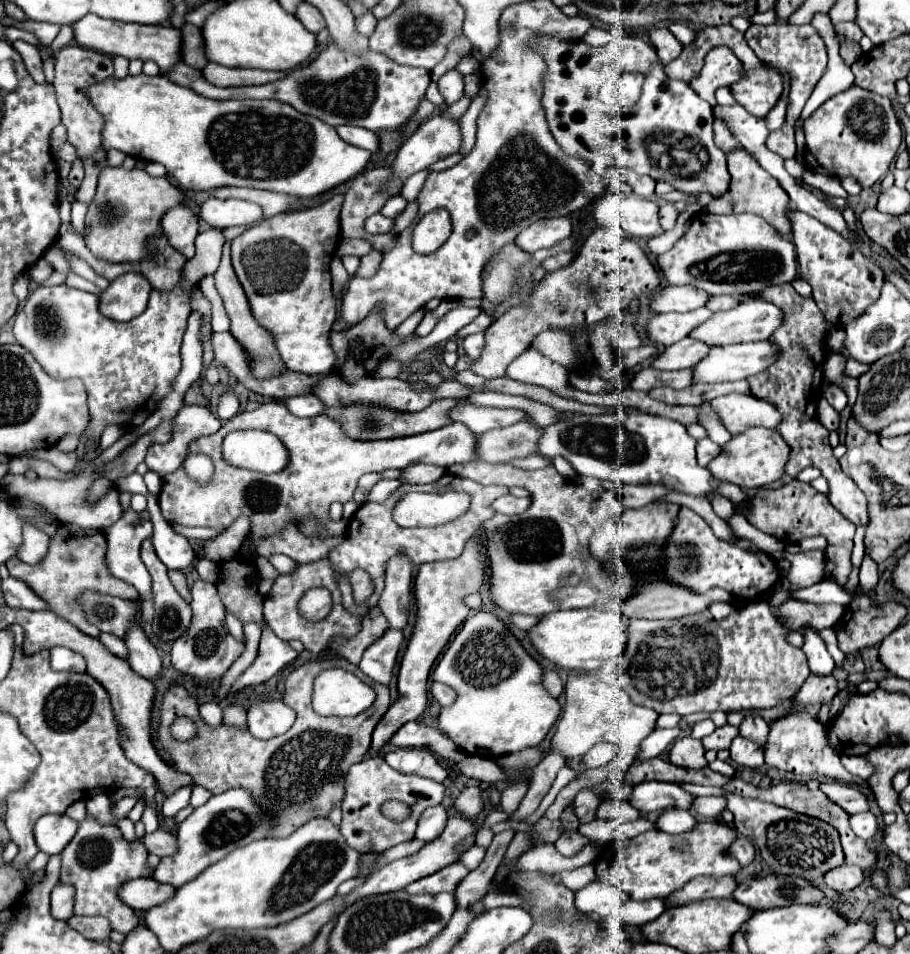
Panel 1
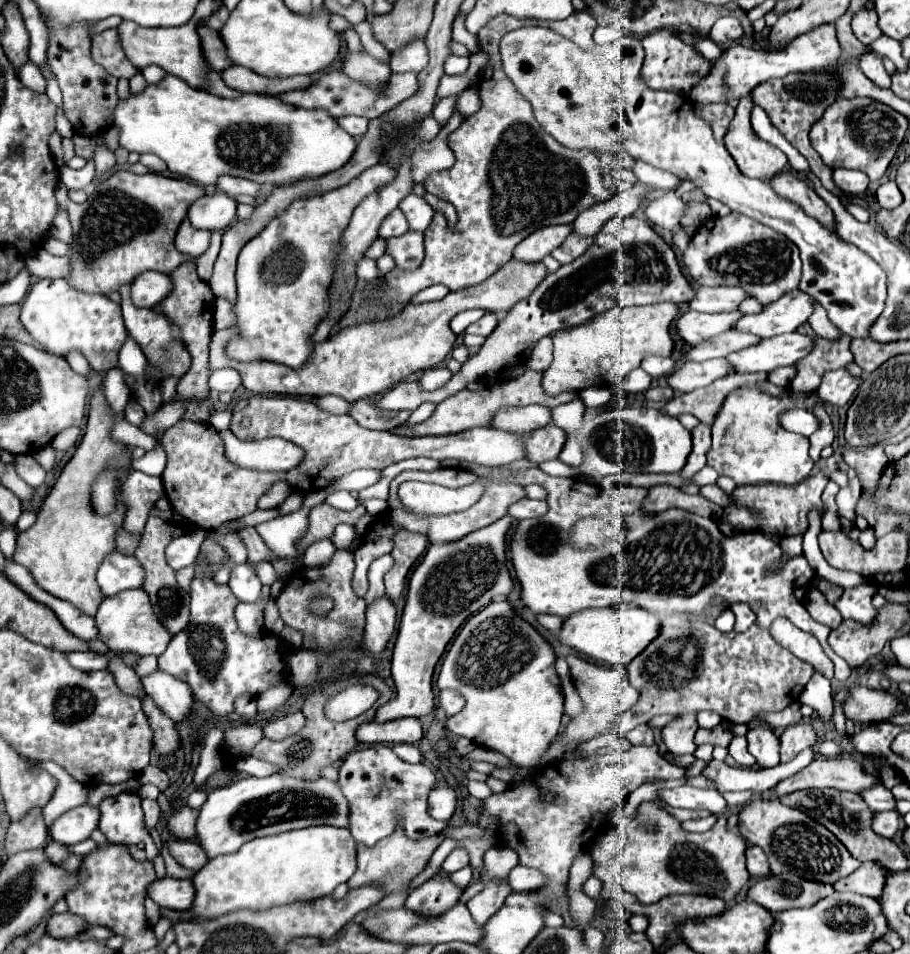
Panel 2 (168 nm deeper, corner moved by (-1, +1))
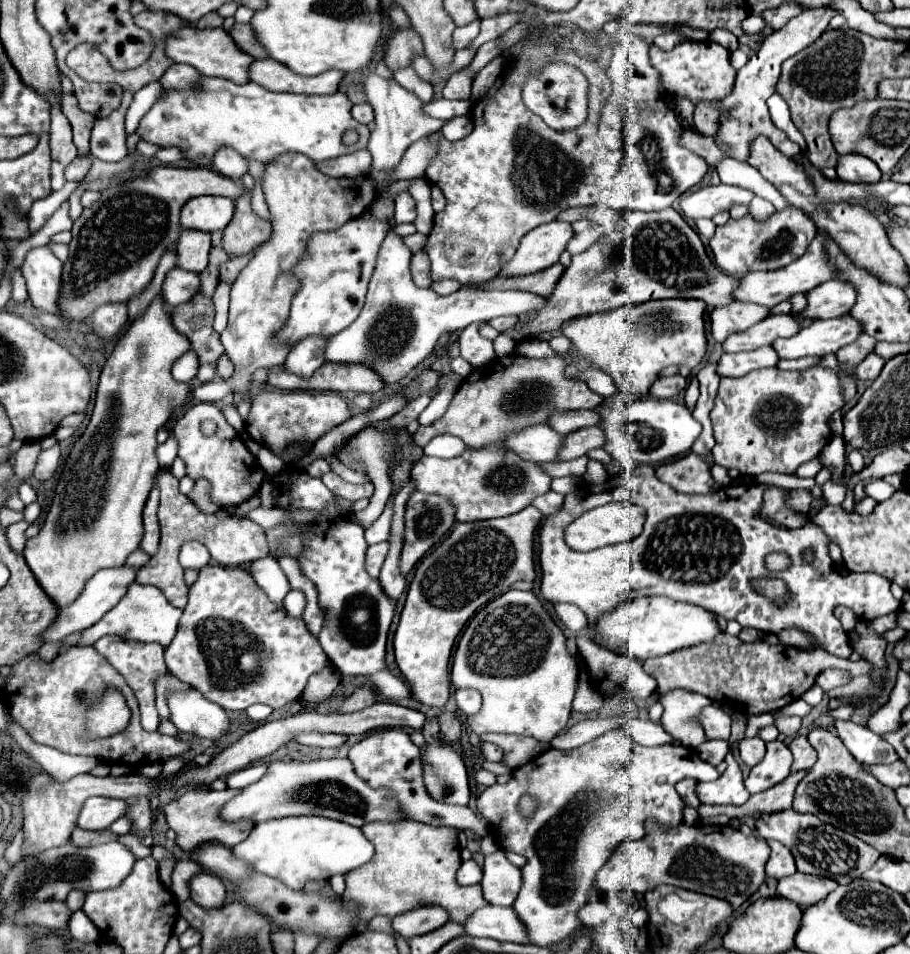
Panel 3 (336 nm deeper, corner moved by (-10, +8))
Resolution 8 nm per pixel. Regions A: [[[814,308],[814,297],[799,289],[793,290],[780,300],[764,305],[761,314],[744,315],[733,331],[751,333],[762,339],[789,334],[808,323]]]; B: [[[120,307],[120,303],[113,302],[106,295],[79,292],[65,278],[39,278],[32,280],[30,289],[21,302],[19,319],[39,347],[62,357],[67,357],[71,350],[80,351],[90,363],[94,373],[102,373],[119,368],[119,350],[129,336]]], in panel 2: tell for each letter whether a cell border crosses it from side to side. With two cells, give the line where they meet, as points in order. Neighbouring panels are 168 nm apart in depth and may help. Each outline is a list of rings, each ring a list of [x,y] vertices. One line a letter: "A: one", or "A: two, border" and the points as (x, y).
A: one
B: one

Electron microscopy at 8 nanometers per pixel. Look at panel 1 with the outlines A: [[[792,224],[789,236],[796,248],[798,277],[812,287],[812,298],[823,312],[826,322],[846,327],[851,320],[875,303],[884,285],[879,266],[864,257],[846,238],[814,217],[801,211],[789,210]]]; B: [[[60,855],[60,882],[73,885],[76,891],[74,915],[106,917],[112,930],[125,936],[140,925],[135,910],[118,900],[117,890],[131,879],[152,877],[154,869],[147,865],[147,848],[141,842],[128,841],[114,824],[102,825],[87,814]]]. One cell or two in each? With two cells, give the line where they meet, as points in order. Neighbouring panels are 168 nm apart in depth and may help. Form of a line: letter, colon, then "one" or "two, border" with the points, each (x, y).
A: one
B: one

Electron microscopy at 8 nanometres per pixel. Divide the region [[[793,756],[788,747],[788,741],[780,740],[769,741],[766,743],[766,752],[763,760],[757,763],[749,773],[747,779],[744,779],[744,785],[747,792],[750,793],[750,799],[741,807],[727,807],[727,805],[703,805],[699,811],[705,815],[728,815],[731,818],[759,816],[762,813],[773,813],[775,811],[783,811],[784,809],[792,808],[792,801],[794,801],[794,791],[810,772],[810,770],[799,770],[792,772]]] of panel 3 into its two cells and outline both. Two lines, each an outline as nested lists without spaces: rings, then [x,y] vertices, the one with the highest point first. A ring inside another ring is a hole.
[[[769,741],[763,760],[757,763],[744,779],[744,785],[750,795],[762,793],[774,787],[792,773],[793,756],[788,747],[788,741]]]
[[[799,770],[792,772],[791,774],[780,781],[774,787],[763,791],[762,793],[756,793],[750,795],[750,799],[745,802],[741,807],[727,807],[727,805],[703,805],[699,811],[705,815],[728,815],[731,818],[759,816],[762,813],[773,813],[775,811],[783,811],[784,809],[792,808],[792,801],[794,801],[794,791],[799,786],[808,774],[810,770]]]

